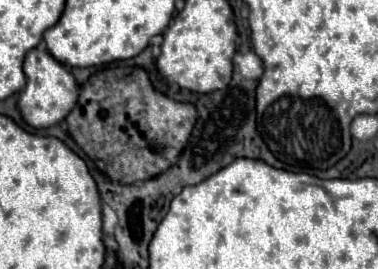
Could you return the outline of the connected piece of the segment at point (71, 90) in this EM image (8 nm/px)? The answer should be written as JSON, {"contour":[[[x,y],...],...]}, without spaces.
{"contour":[[[36,47],[26,55],[24,75],[26,75],[26,87],[20,91],[18,111],[30,127],[48,129],[48,127],[60,123],[76,105],[78,85],[76,85],[72,73],[64,65],[60,65],[48,51],[44,51],[44,47]]]}

